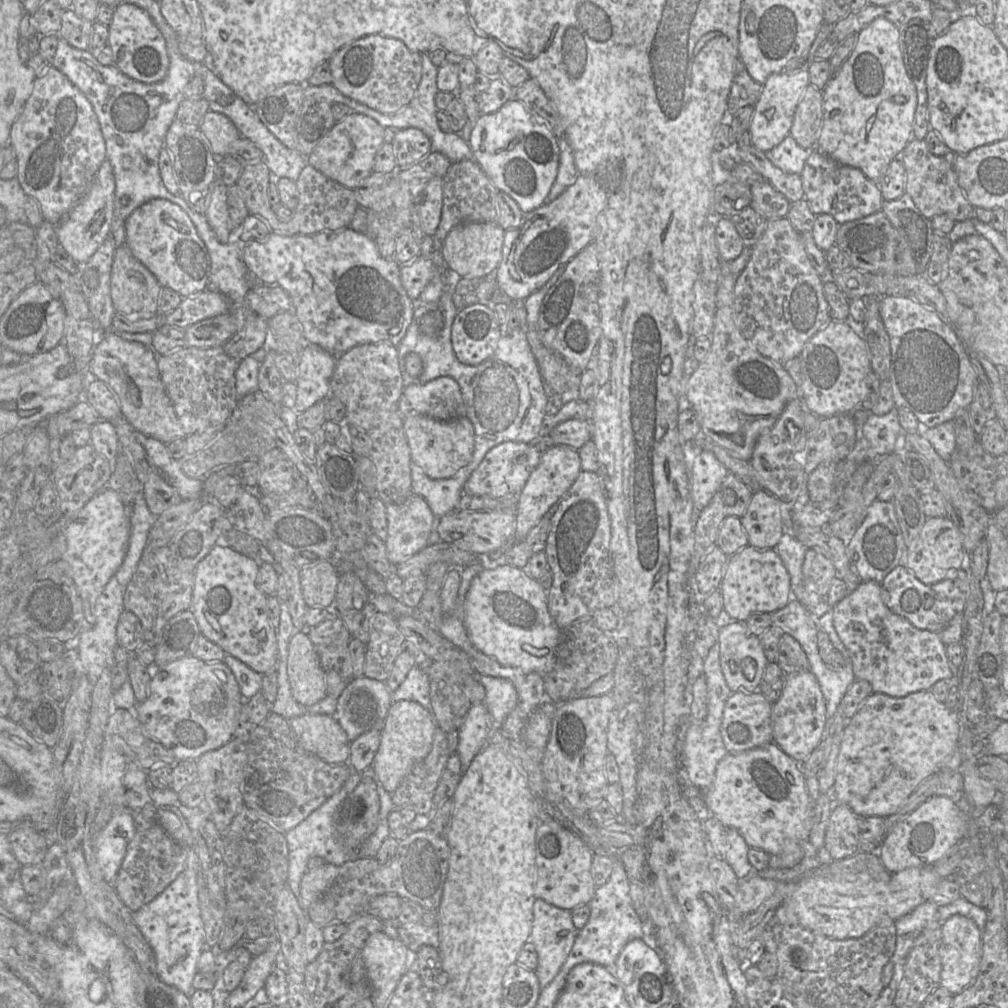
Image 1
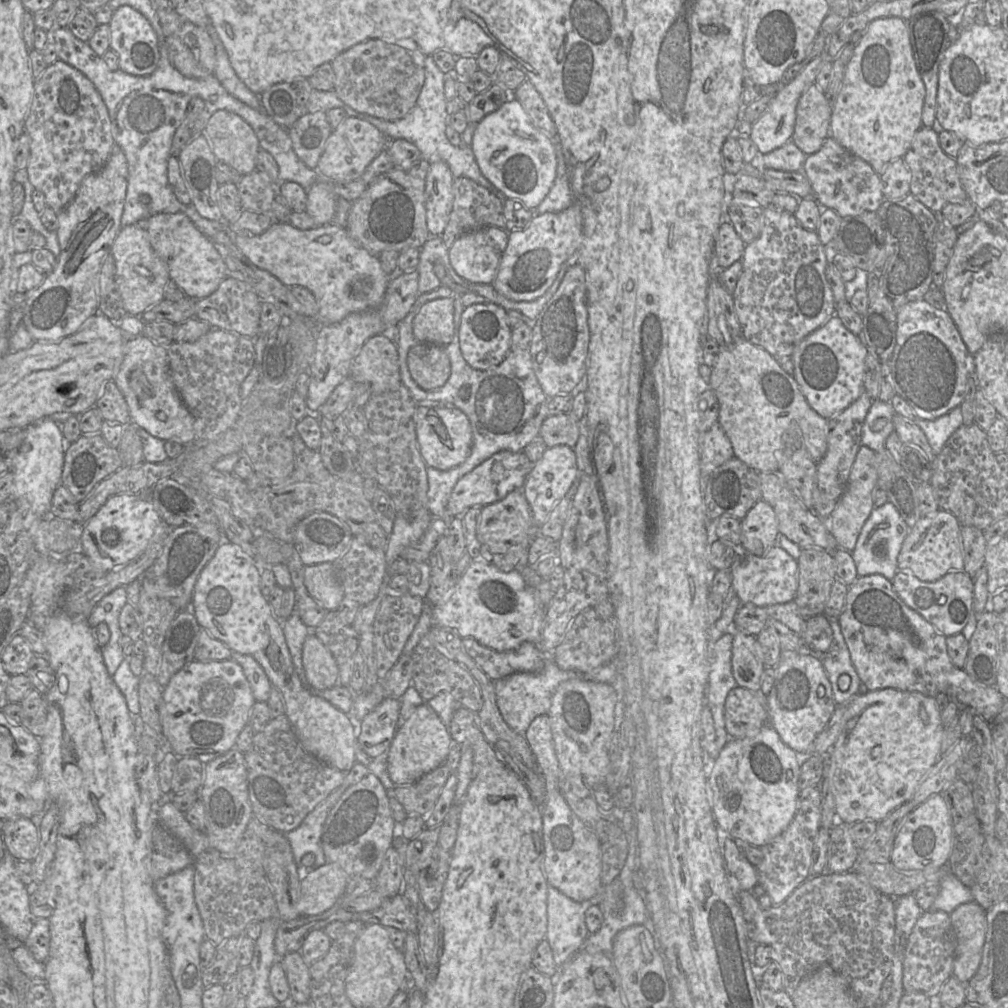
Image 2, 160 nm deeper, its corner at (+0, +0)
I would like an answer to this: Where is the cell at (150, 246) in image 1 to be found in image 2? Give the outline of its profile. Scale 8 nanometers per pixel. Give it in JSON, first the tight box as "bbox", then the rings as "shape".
{"bbox":[147,212,228,300],"shape":[[[182,212],[158,213],[147,219],[149,242],[166,264],[169,278],[185,297],[198,300],[211,295],[228,276],[228,269],[211,240]]]}

